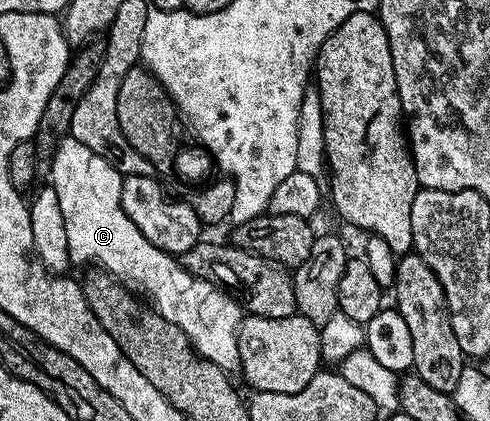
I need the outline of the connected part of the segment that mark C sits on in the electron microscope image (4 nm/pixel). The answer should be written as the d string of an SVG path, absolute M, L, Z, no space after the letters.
M71 133L65 134L57 142L50 159L52 159L50 186L54 189L54 193L58 193L62 221L66 221L69 260L73 264L92 263L88 265L95 265L112 278L120 280L129 291L147 300L162 318L181 327L188 334L193 348L202 349L203 358L211 359L225 369L235 368L238 363L236 332L240 330L242 318L240 304L215 283L191 275L177 256L158 249L158 245L154 245L150 241L146 241L146 237L142 237L138 225L134 225L134 221L130 221L130 217L126 217L126 213L120 207L124 176L118 169L114 169L114 165L110 165L110 161L98 157L98 153L94 153L94 149L86 149L86 145L82 145L82 141L75 139Z

